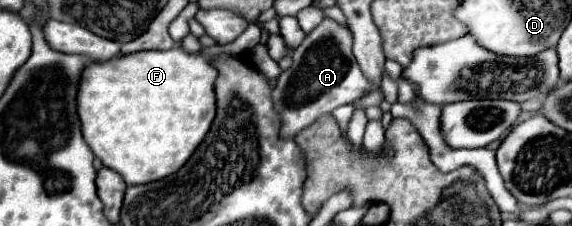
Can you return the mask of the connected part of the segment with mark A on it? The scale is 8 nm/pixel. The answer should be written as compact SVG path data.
M324 17L322 23L306 35L302 45L292 51L292 67L282 71L282 75L278 77L276 87L272 91L274 109L282 117L282 137L294 137L300 129L308 127L320 115L332 113L336 107L340 107L344 103L352 103L354 99L360 99L362 95L372 93L376 89L378 87L372 85L372 81L368 81L368 77L364 77L356 57L352 55L352 33L350 33L350 29L346 25L330 19L330 17Z

